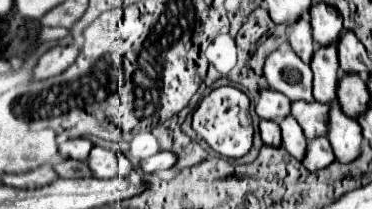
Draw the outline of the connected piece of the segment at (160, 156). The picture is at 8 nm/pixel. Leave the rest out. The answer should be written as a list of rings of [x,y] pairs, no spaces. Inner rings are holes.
[[[161,151],[161,153],[155,153],[155,155],[147,157],[147,159],[141,159],[139,167],[141,167],[141,171],[145,171],[145,173],[153,173],[153,171],[159,171],[159,169],[169,169],[169,167],[173,167],[175,161],[177,161],[175,155],[171,155],[171,153],[167,153],[167,151]]]

